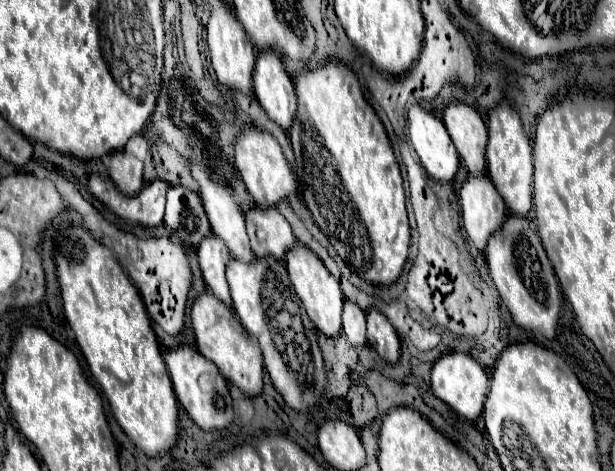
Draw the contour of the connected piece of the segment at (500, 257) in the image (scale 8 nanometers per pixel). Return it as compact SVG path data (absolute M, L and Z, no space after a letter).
M509 217L489 239L485 259L489 265L489 275L515 325L551 339L555 335L555 325L561 311L561 291L541 239L529 227L529 221L525 217Z

